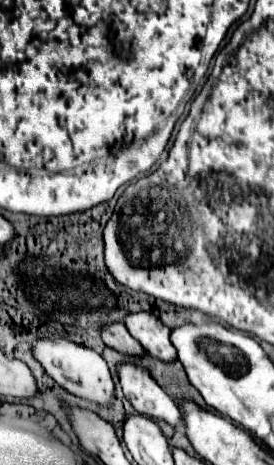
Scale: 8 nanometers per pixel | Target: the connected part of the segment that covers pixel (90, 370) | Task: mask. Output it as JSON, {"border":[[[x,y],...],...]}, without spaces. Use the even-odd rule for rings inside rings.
{"border":[[[37,339],[31,345],[31,353],[43,365],[45,373],[51,379],[55,379],[63,389],[67,389],[69,393],[83,397],[87,401],[99,403],[99,405],[109,405],[109,401],[115,397],[109,367],[99,353],[95,353],[83,345],[77,345],[69,339]]]}

